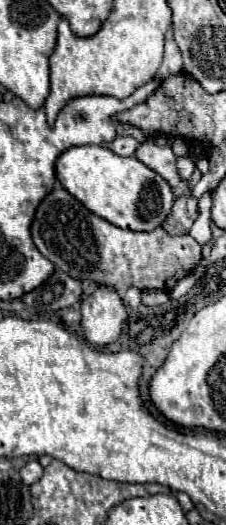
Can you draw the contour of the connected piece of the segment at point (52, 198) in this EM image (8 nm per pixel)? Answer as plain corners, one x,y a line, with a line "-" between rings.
57,186
39,204
31,234
37,250
59,270
75,280
91,280
115,290
135,286
141,290
171,292
171,288
191,274
201,260
201,246
189,234
171,238
163,228
151,232
123,230
89,212
63,186

